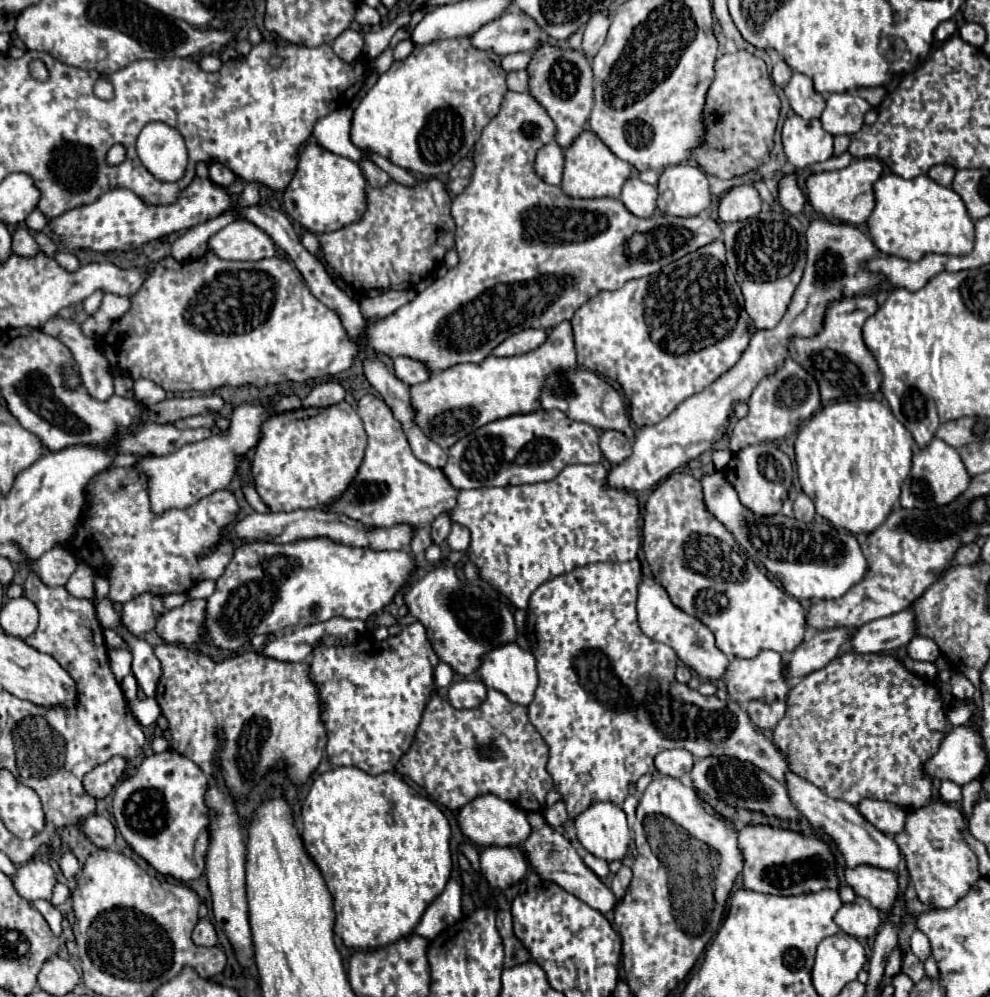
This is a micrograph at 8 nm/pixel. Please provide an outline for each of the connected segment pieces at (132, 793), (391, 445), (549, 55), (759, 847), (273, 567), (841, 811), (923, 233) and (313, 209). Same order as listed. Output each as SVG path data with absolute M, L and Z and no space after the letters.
M165 750L161 754L147 756L139 764L135 776L121 782L115 790L113 816L117 828L123 834L123 838L131 844L131 848L141 858L145 858L159 874L173 876L179 882L197 880L205 870L205 852L209 846L209 818L205 806L205 790L207 790L207 776L193 760L181 756L175 750Z
M363 396L357 402L357 414L361 416L365 432L369 436L365 458L347 490L327 506L321 506L321 510L343 514L351 520L361 522L369 530L407 524L413 528L413 554L425 554L427 546L431 544L431 522L441 512L455 508L457 490L451 486L443 470L415 458L401 430L401 424L393 418L391 410L379 396Z
M541 44L529 64L531 76L531 96L547 110L549 118L555 122L555 140L561 148L573 144L573 140L585 130L593 108L593 72L591 60L581 54L581 50L559 48L553 44Z
M747 824L739 832L739 846L745 854L743 884L747 890L775 896L799 896L829 888L839 890L843 902L855 900L855 892L839 880L833 848L815 834L773 828L767 824Z
M315 536L315 538L303 538L303 540L295 540L289 544L275 544L275 542L245 542L243 546L239 546L235 550L233 560L229 562L225 574L217 580L217 588L213 592L213 596L207 600L207 640L213 642L219 648L225 650L239 650L243 644L247 644L253 636L257 634L273 634L273 632L281 632L285 628L295 628L295 626L309 626L315 622L325 622L333 616L343 616L343 618L359 618L359 620L367 620L373 614L379 614L387 604L393 602L395 594L407 584L407 580L411 578L411 574L415 572L417 564L413 560L413 556L409 554L409 550L371 550L371 548L357 548L357 546L345 546L339 544L331 538L323 538L323 536Z
M793 772L785 774L785 788L789 792L793 806L799 810L799 814L805 816L813 824L815 830L823 832L837 844L849 868L857 868L857 866L873 866L873 868L883 868L883 870L897 868L897 864L901 862L901 852L897 850L897 844L887 834L879 832L873 824L869 824L855 806L843 800L825 796L817 786L813 786L811 782L803 780L801 776Z
M883 174L873 184L875 210L867 226L875 246L889 256L917 260L925 254L969 254L973 250L973 220L965 214L965 204L951 188L933 182L929 176L905 180L897 174Z
M307 144L299 154L297 172L283 194L283 206L291 220L313 234L335 232L347 224L359 222L365 214L367 180L357 162L337 156L319 144Z

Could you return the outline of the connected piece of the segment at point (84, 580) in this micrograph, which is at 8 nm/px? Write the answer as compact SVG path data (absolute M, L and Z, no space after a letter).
M79 562L77 570L73 572L73 578L69 578L65 588L77 598L95 598L95 578L95 570L89 564Z

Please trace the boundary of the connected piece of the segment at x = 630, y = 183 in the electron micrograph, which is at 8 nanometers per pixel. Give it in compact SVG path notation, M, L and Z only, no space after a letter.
M631 178L625 182L621 190L621 202L627 206L631 214L639 218L649 218L657 208L657 188L645 184L639 178Z

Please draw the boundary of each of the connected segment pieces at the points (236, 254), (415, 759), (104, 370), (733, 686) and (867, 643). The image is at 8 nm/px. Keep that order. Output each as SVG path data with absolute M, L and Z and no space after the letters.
M235 220L213 234L207 248L223 260L263 260L275 254L275 242L247 220Z
M491 688L487 700L477 710L457 710L435 692L425 706L423 720L415 734L413 746L397 762L395 772L401 776L409 776L435 802L451 810L459 810L477 796L495 794L507 802L521 804L525 812L541 812L545 808L545 796L553 788L553 778L545 770L547 758L549 758L549 748L541 738L541 734L529 722L527 708L509 702L505 694Z
M51 318L41 330L61 340L71 350L81 370L83 386L93 398L105 400L114 394L114 377L110 374L112 368L107 364L107 358L99 350L97 342L87 338L79 324L75 324L71 318Z
M763 650L757 658L743 660L733 658L729 664L729 674L725 674L725 684L729 698L735 702L749 702L749 700L763 700L763 702L775 702L775 700L787 700L787 694L791 690L791 682L785 676L785 660L779 652Z
M903 610L899 614L873 620L857 628L851 638L851 646L857 652L879 654L907 646L907 642L913 636L915 636L915 614L913 610Z

